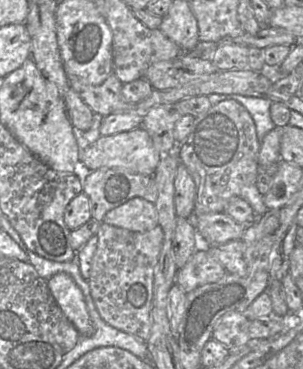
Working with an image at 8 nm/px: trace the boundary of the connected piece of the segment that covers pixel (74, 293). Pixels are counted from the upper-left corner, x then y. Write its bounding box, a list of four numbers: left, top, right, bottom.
[47,272,93,336]

